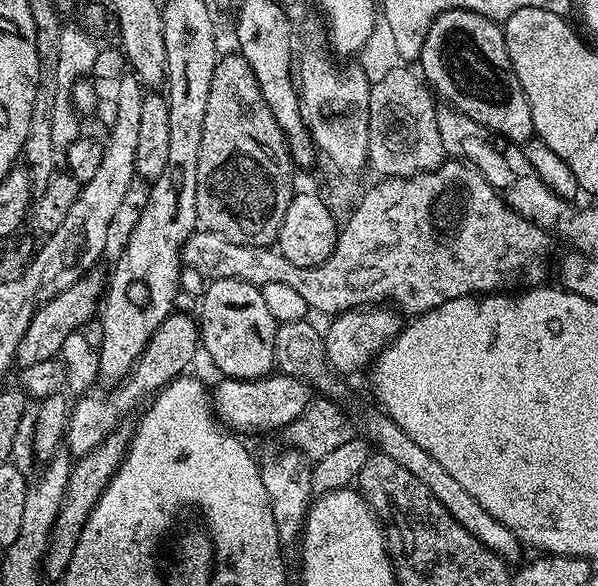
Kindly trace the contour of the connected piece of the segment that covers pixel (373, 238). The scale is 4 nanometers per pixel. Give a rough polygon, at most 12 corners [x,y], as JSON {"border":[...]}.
{"border":[[461,159],[361,193],[320,266],[196,230],[206,282],[413,318],[543,283],[546,229]]}

